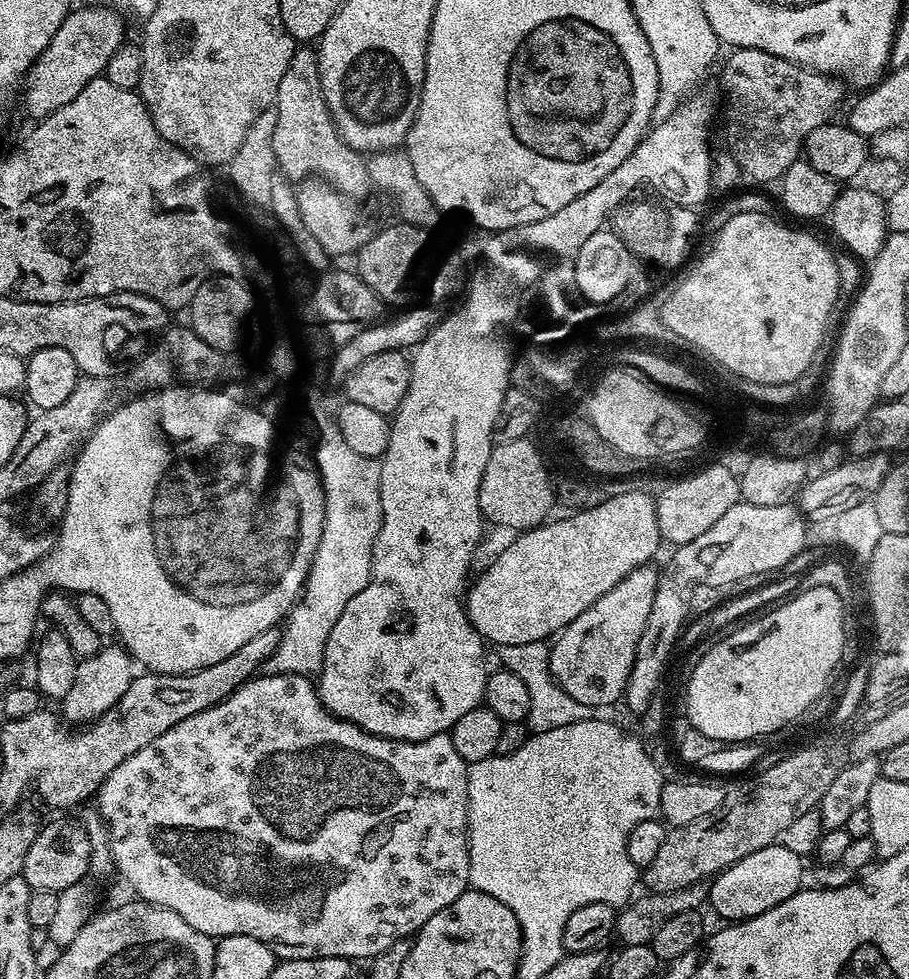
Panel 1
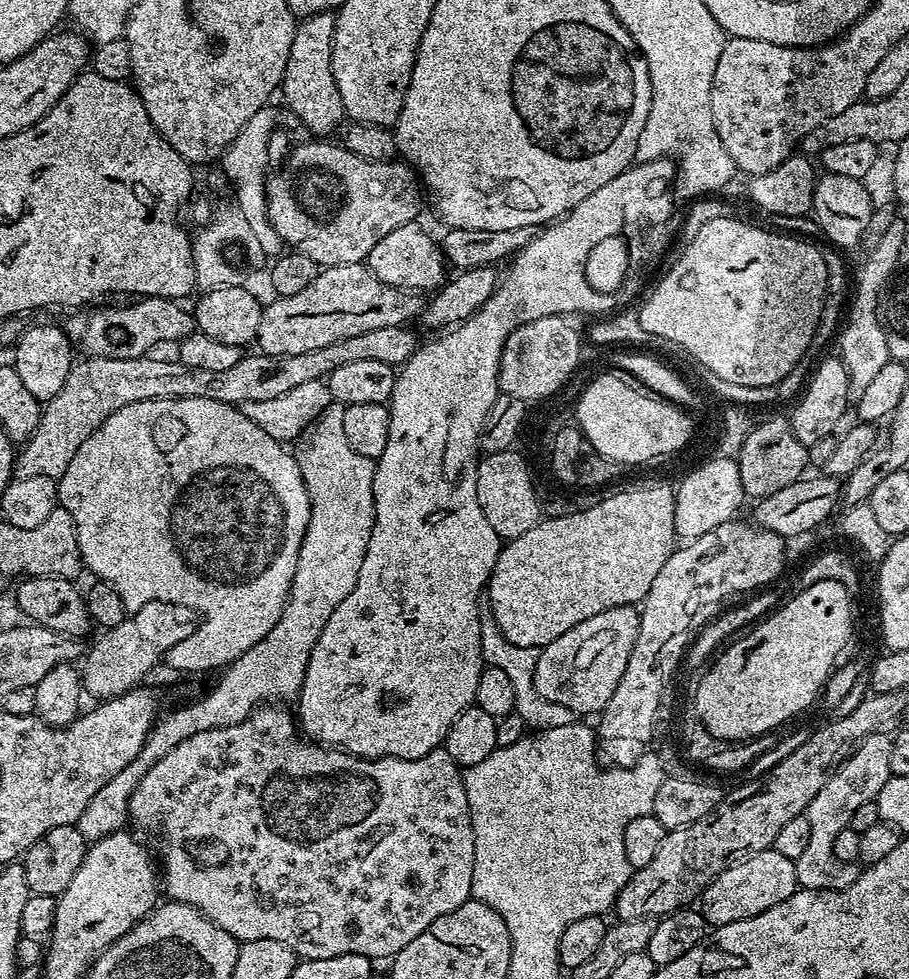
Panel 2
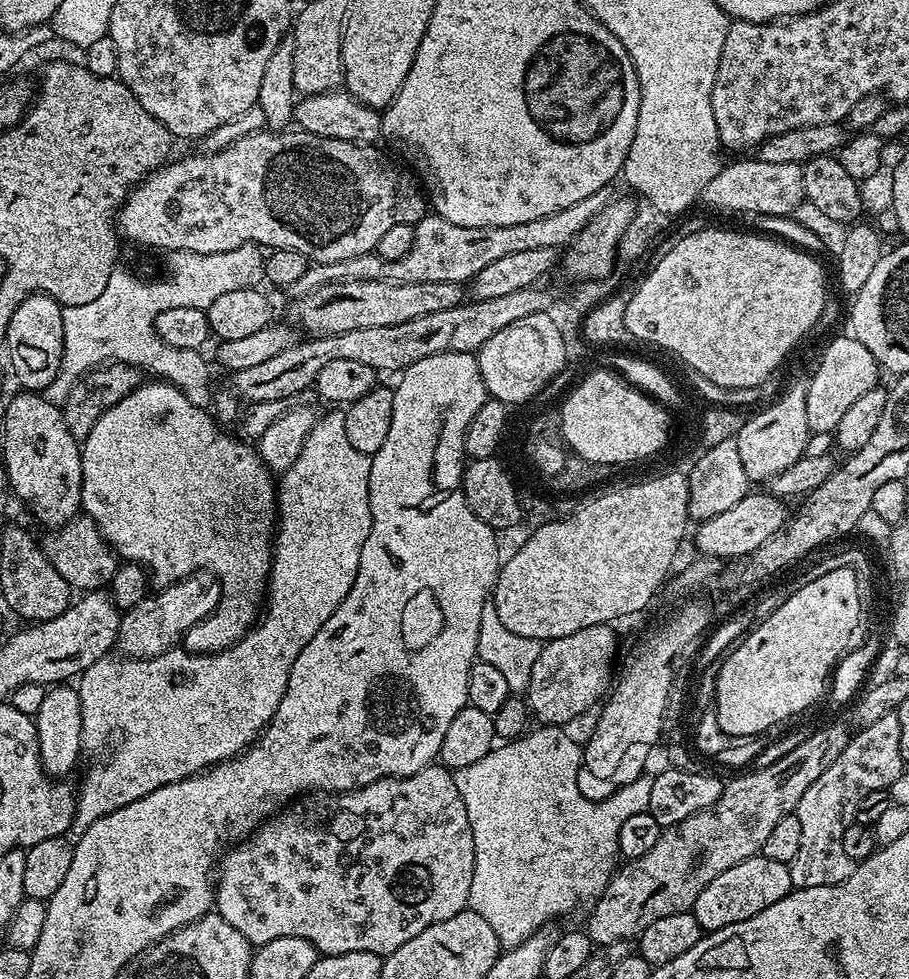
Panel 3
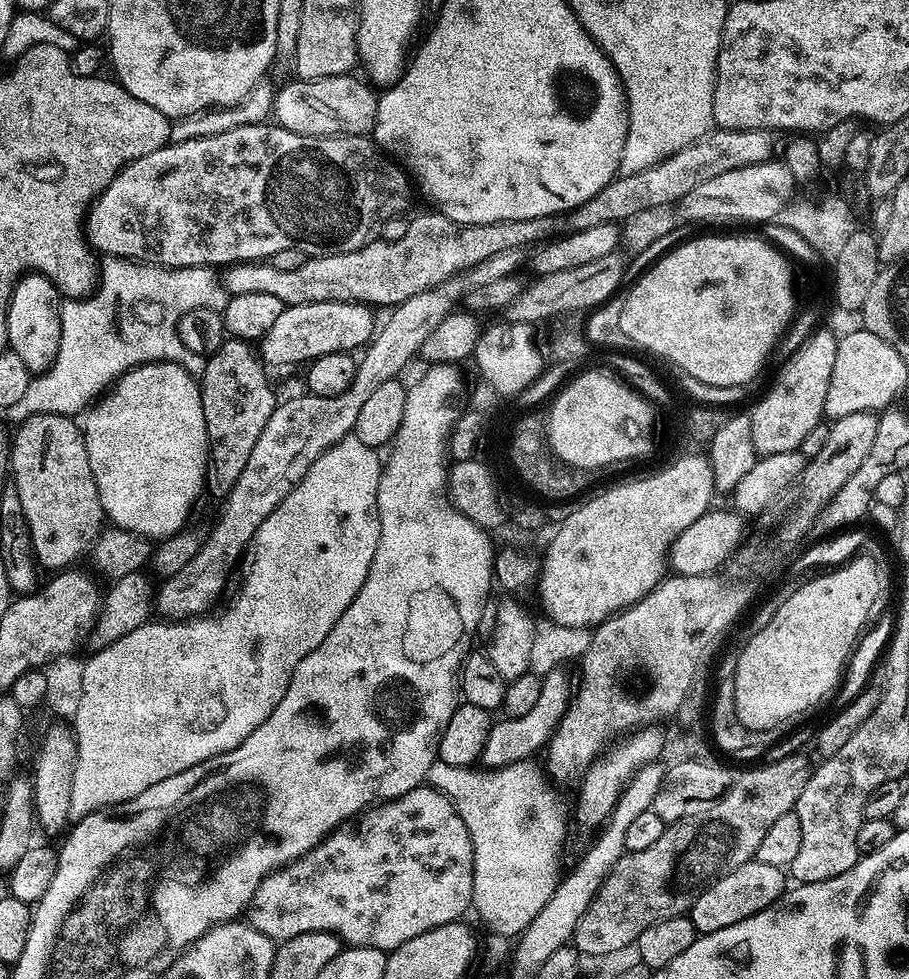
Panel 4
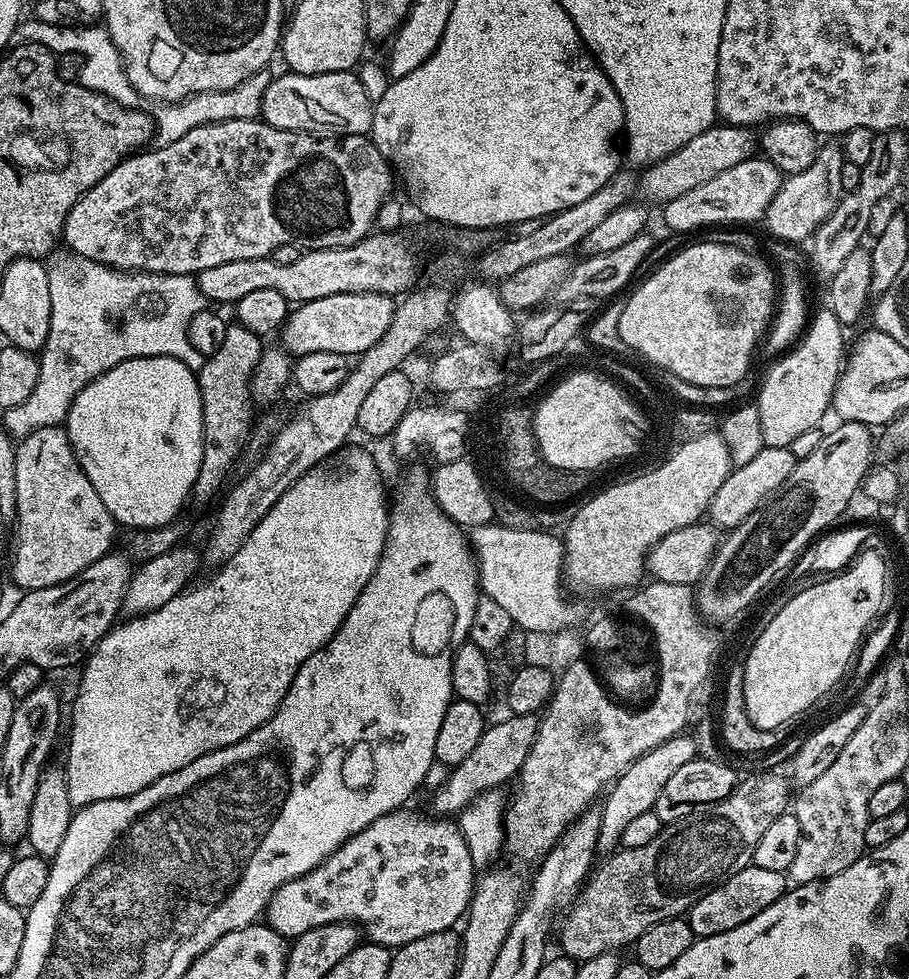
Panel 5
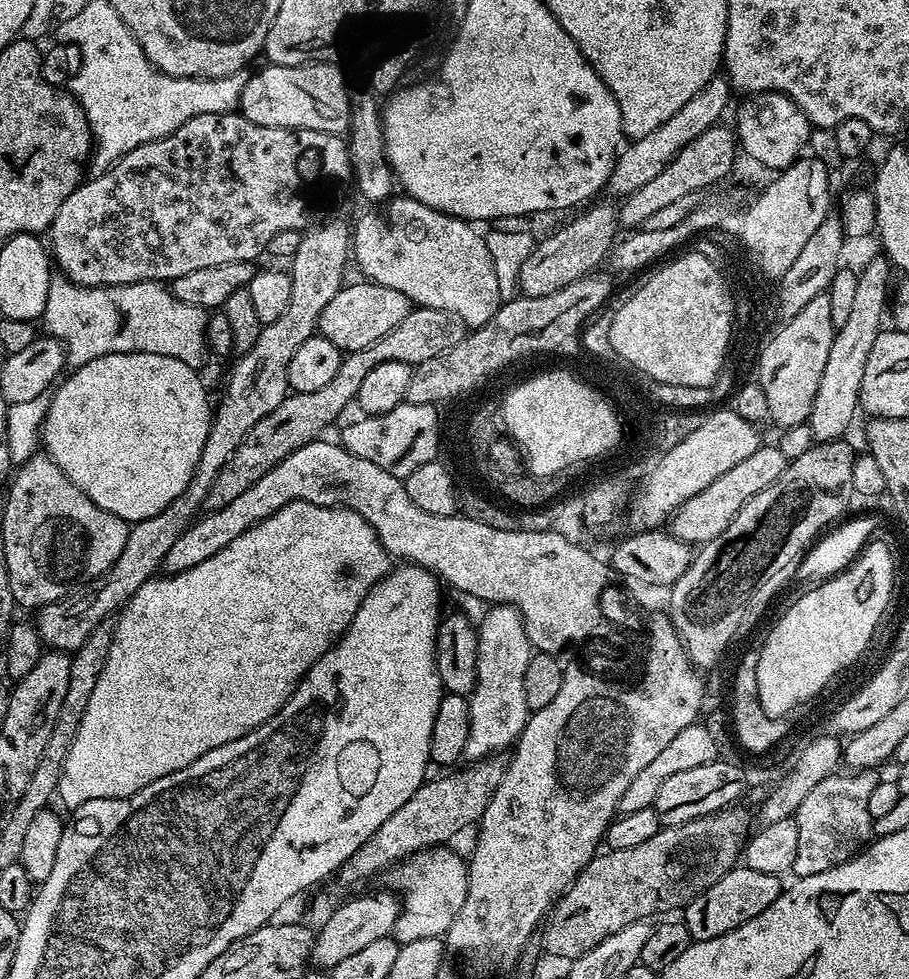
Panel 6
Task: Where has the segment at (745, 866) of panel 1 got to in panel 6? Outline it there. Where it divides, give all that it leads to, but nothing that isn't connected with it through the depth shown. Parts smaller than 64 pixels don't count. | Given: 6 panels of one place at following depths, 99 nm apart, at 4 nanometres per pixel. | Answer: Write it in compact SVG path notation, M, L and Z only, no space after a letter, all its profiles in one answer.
M737 866L730 869L722 878L718 878L714 886L710 886L705 892L699 892L686 905L682 912L682 923L688 927L693 941L718 938L750 922L750 918L758 918L758 914L762 914L762 910L766 910L770 902L779 898L781 891L781 877L774 874L758 874L758 870Z

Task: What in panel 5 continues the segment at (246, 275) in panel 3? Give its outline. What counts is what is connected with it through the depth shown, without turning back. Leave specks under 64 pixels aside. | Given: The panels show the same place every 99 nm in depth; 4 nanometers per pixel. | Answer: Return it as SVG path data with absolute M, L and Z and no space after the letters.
M57 246L43 257L46 278L50 278L50 334L39 353L40 370L38 382L26 402L7 409L6 416L12 419L10 431L13 437L23 438L42 426L63 425L74 398L94 378L106 374L118 362L130 358L147 356L173 356L178 358L191 372L199 373L206 357L198 354L190 344L188 327L190 318L203 308L209 307L209 300L196 287L195 275L162 274L161 272L124 272L82 258L67 246Z

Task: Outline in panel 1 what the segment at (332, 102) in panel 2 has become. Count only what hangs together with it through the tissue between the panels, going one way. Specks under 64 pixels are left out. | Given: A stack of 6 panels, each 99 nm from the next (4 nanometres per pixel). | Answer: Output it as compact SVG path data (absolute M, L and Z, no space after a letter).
M297 47L290 58L290 66L286 66L282 82L278 82L274 107L278 114L278 126L274 128L274 158L280 174L293 182L323 178L353 198L364 198L367 192L373 191L367 159L342 139L328 113L326 100L322 98L316 53L311 47Z

